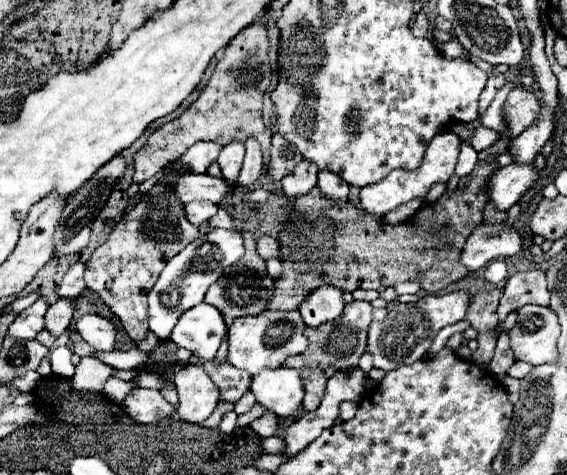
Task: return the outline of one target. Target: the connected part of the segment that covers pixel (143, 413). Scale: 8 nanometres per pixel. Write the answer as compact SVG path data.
M135 388L121 404L135 422L143 424L157 422L171 414L171 404L159 394L159 390Z

